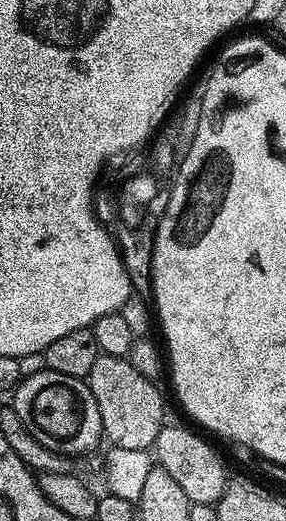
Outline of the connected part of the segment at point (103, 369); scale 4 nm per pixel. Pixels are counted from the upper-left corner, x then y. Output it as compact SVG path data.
M99 353L92 372L84 379L100 408L100 420L105 441L116 449L149 451L163 428L166 410L162 407L162 394L149 378L140 376L126 358Z

